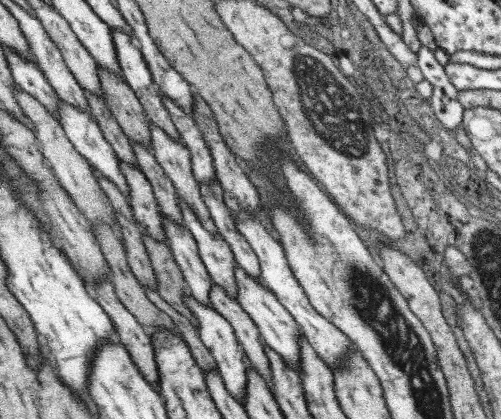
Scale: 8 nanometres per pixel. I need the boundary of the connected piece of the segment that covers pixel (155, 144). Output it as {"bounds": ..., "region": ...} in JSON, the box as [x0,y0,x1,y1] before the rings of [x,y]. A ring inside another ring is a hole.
{"bounds":[148,120,218,233],"region":[[[149,120],[148,125],[151,129],[152,153],[172,180],[179,198],[188,204],[210,233],[218,233],[194,177],[189,149],[182,141],[167,136],[153,121]]]}

